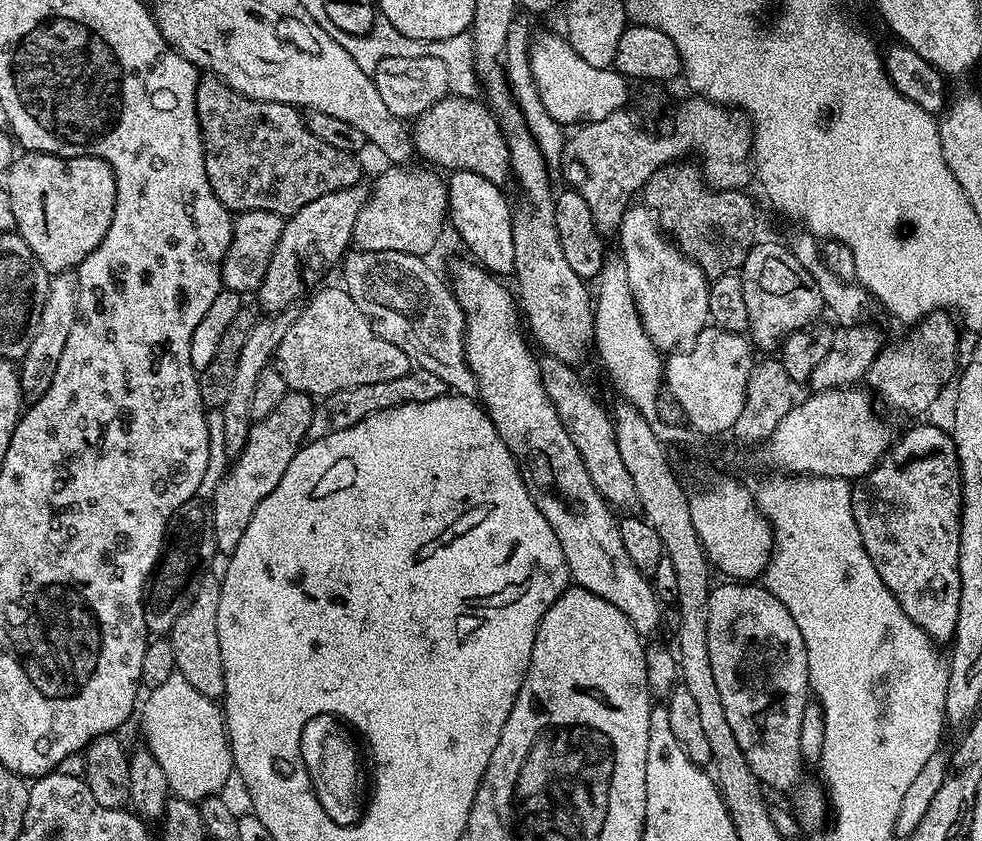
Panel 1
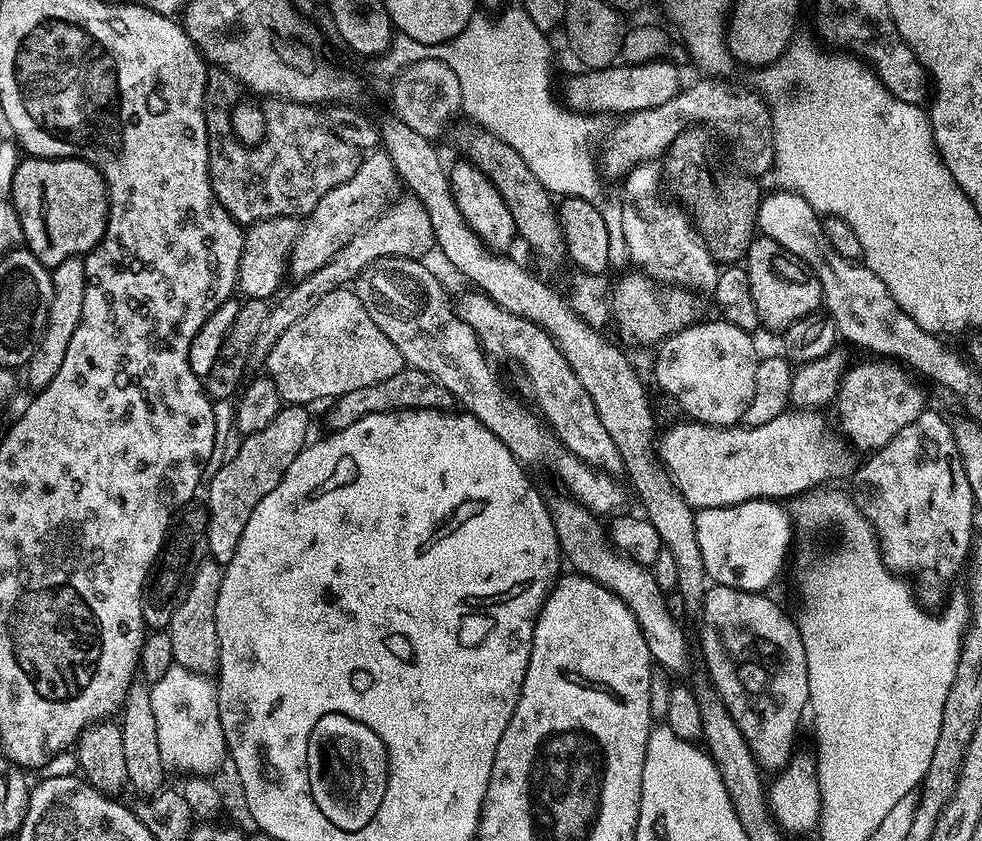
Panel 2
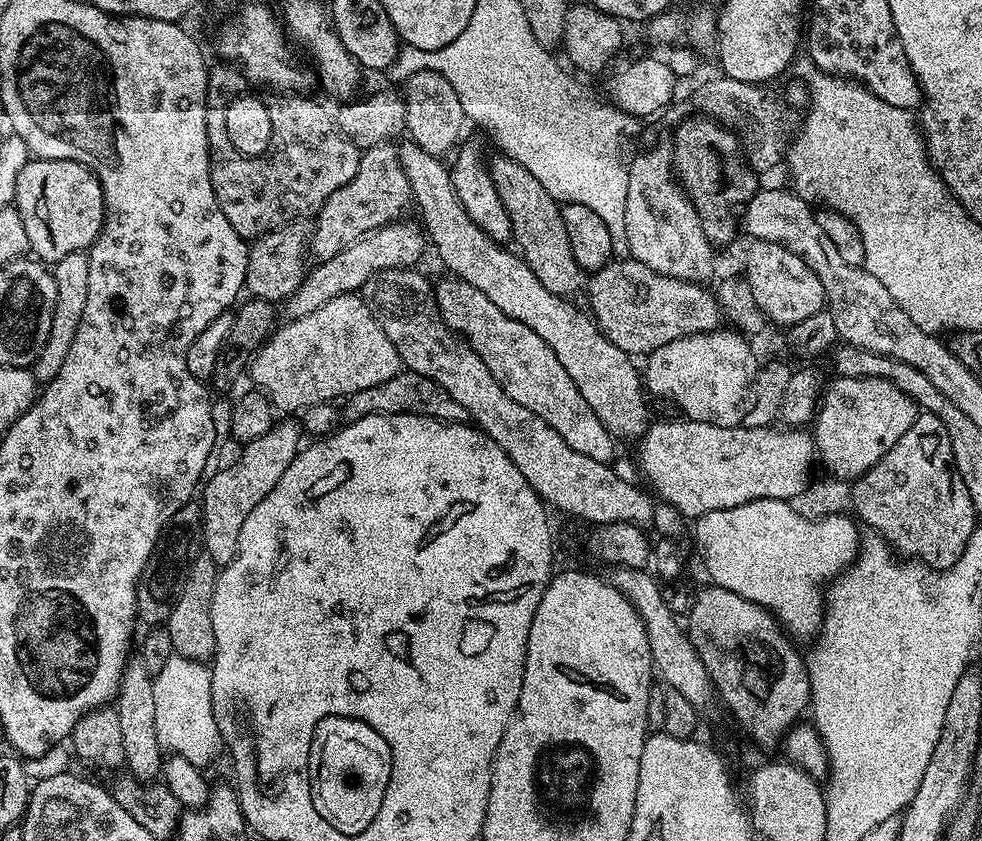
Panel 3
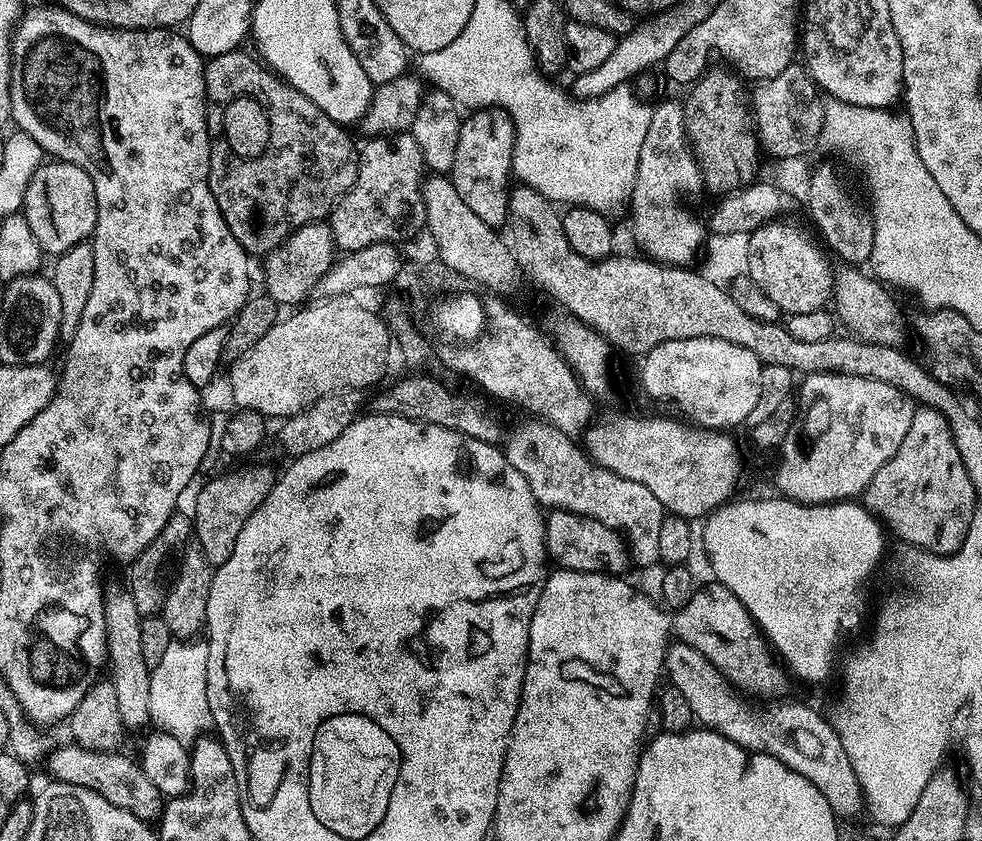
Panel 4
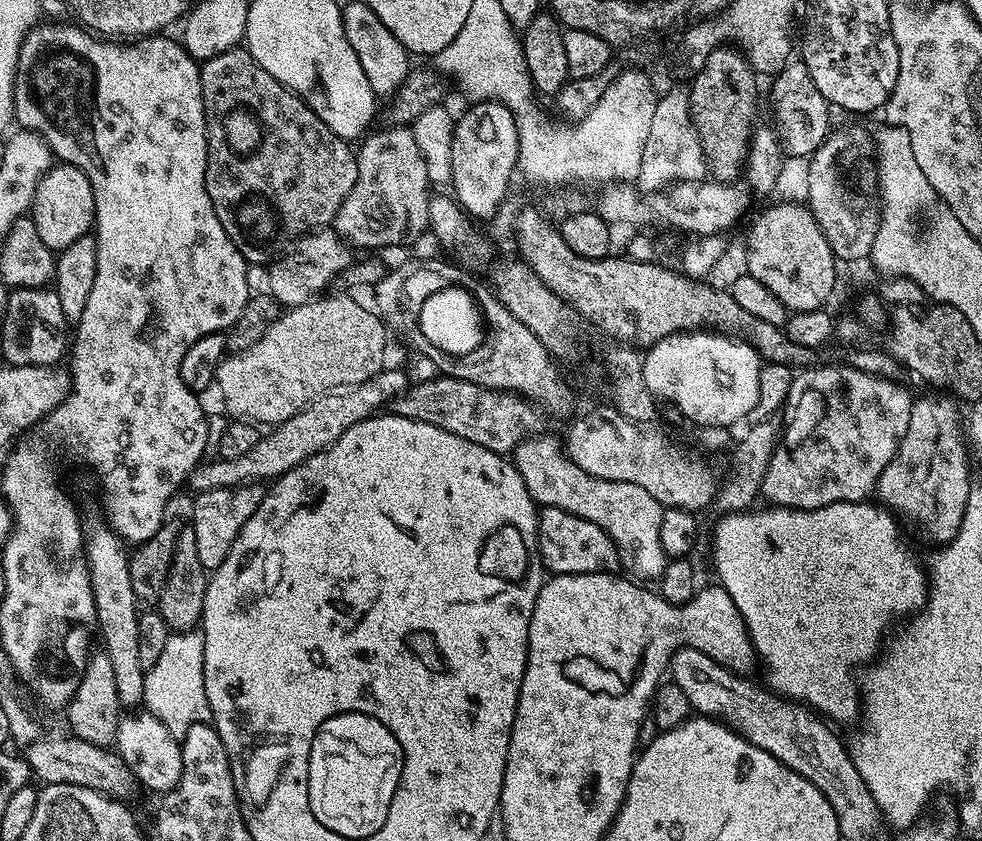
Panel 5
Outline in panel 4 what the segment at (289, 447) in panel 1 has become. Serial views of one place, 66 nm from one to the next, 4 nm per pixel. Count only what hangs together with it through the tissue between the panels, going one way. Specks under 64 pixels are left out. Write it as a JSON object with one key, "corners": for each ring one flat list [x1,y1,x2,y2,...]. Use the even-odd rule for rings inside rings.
{"corners":[[248,464,245,468,236,468,233,472,224,472,213,480,208,480,196,496,194,511,194,536,198,546,209,564,220,567,233,553,238,534,246,526,246,518,266,502,266,494,276,485,277,469,268,464]]}

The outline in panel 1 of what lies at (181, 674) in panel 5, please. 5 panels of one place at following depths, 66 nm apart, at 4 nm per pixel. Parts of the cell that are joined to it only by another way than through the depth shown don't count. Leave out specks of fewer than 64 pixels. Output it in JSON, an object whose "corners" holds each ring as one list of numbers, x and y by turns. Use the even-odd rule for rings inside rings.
{"corners":[[180,675,171,676,166,682,162,682,162,686,151,689,147,693,148,701,143,701,142,712,144,708,144,740,143,743,150,750,150,754,154,754,154,758,158,760,158,766,162,766,162,770,166,770,166,778,168,779,168,787,173,797,181,800,190,800,199,802,207,796,215,796,221,791,219,789,228,780,228,775,231,777,234,772,232,763,232,748,228,745,228,729,224,727,224,713,221,705,217,701,206,698,206,694,198,694,198,690,194,690,194,686,190,686,190,682,186,682,186,678]]}

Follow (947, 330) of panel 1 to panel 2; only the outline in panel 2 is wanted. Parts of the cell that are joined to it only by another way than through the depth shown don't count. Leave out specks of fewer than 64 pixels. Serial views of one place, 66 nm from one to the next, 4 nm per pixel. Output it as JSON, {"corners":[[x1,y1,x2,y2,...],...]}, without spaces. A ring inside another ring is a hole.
{"corners":[[888,358,869,360,872,360,869,364,853,363,844,373,834,408,840,411,840,424,845,432,843,435,860,448,875,450,886,446,890,438,898,434,898,430,910,426,914,418,925,412,926,404,923,390,911,380,913,377,899,363]]}

